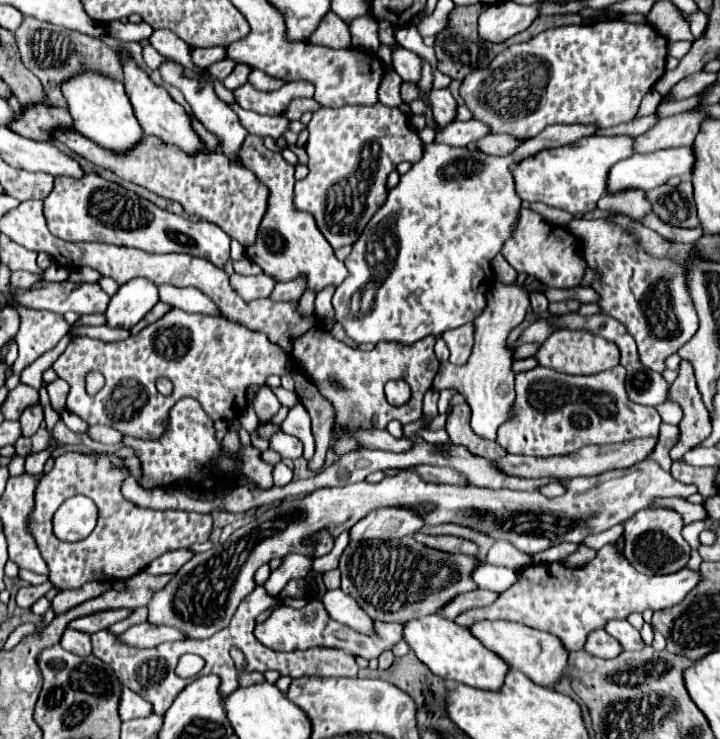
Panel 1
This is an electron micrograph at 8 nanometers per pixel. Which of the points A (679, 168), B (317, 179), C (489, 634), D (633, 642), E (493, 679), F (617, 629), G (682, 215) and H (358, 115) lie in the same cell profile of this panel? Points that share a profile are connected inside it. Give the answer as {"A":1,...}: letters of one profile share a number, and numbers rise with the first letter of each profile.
{"A":1,"B":2,"C":3,"D":4,"E":5,"F":4,"G":6,"H":2}

